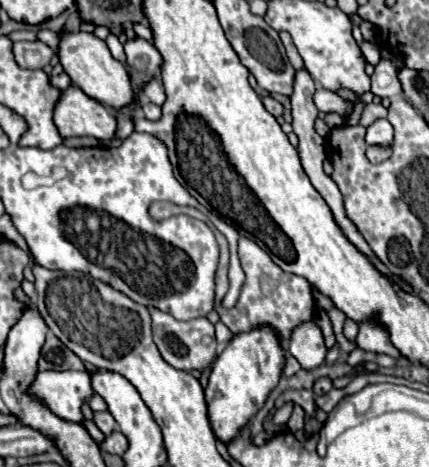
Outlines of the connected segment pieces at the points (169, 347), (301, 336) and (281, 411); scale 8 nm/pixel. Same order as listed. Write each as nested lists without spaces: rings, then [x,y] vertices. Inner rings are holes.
[[[150,309],[152,317],[152,335],[154,343],[166,363],[180,371],[192,371],[192,369],[206,369],[212,365],[216,357],[216,337],[214,337],[214,325],[206,317],[198,317],[192,321],[178,321],[170,313],[164,313],[160,309]]]
[[[300,325],[300,329],[294,329],[288,351],[296,357],[302,369],[310,371],[324,363],[326,357],[326,345],[324,337],[318,325]]]
[[[288,402],[281,408],[277,409],[273,417],[273,422],[278,425],[286,424],[291,416],[293,407],[294,407],[294,403]]]

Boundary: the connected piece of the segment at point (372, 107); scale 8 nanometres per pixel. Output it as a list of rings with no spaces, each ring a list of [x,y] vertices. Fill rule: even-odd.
[[[368,103],[368,105],[364,105],[358,123],[364,125],[364,127],[368,127],[368,125],[372,125],[376,119],[384,119],[384,117],[386,117],[386,107],[384,107],[384,105]]]

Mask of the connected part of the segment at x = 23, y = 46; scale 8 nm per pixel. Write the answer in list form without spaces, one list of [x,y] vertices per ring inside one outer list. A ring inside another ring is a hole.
[[[16,41],[12,47],[14,59],[22,69],[42,69],[52,59],[52,49],[44,45],[42,41],[28,43],[28,41]]]

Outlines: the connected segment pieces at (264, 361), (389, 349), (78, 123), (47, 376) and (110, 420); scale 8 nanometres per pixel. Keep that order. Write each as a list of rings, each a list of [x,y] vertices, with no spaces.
[[[254,329],[252,333],[232,337],[228,347],[216,357],[206,387],[208,423],[218,441],[228,445],[240,437],[242,429],[264,407],[268,393],[278,385],[282,367],[284,351],[280,341],[276,341],[276,333],[268,333],[268,329]]]
[[[372,321],[360,323],[360,333],[356,337],[356,345],[358,345],[358,349],[364,349],[364,351],[384,353],[384,355],[390,355],[394,359],[400,357],[400,351],[390,343],[386,329],[372,323]]]
[[[70,85],[60,93],[54,107],[54,125],[62,137],[92,135],[100,141],[108,141],[116,135],[116,119],[104,105],[96,105],[96,101],[84,97],[76,85]]]
[[[40,371],[36,385],[32,385],[32,393],[36,393],[36,397],[40,397],[58,417],[82,423],[82,405],[90,401],[94,389],[90,373],[86,371]]]
[[[102,411],[102,413],[94,413],[94,423],[98,425],[98,429],[104,433],[104,435],[110,435],[116,427],[116,421],[114,417],[108,413],[108,411]]]

